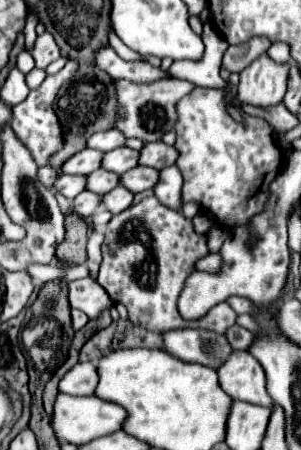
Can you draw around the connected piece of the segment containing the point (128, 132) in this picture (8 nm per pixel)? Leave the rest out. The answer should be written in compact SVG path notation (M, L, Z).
M164 77L152 83L134 83L126 79L116 79L116 99L118 99L118 115L114 121L114 129L124 133L124 137L136 137L142 141L158 141L166 131L172 129L176 119L176 103L190 91L194 85L184 79Z

